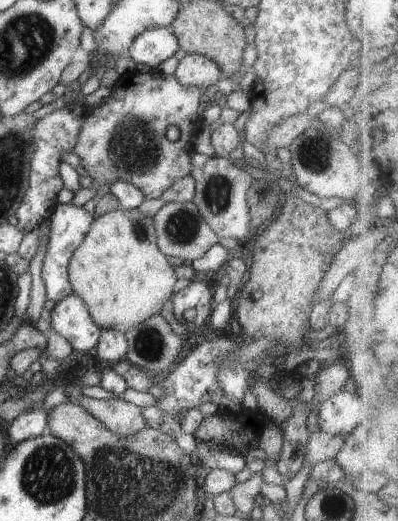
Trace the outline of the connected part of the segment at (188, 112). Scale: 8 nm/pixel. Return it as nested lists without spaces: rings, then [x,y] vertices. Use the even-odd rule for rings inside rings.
[[[150,69],[142,75],[128,72],[128,75],[122,75],[122,77],[130,77],[128,85],[124,85],[121,92],[113,89],[111,99],[100,107],[91,109],[78,133],[72,152],[80,157],[82,167],[93,183],[90,188],[74,192],[69,205],[81,207],[93,197],[100,184],[106,183],[110,187],[115,180],[138,187],[146,200],[157,199],[162,191],[176,180],[191,175],[190,141],[192,135],[195,135],[202,126],[202,117],[198,116],[198,103],[203,98],[201,89],[182,86],[173,75],[163,75],[155,69]],[[168,125],[177,127],[180,132],[180,138],[173,143],[165,137],[165,127]]]

